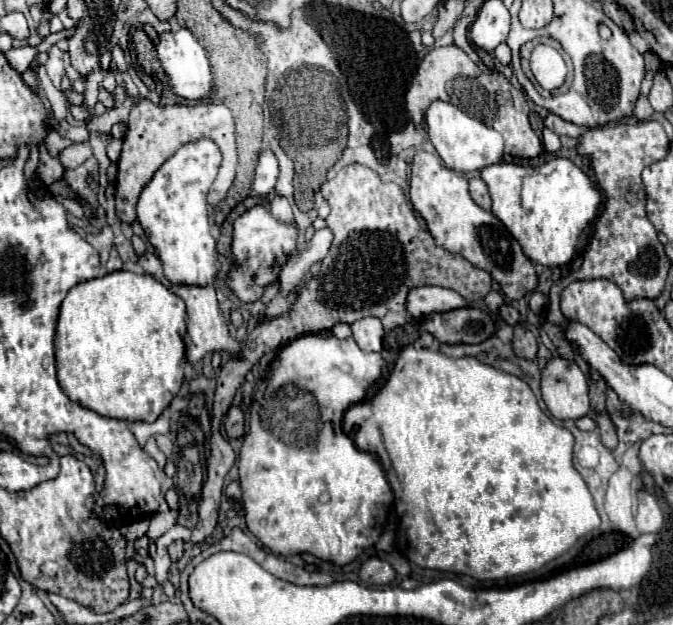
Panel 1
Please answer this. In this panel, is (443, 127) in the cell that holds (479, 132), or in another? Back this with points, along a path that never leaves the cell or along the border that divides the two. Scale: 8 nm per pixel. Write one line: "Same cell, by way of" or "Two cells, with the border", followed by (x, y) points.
Same cell, by way of (461, 129)

